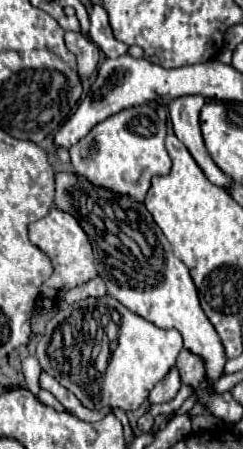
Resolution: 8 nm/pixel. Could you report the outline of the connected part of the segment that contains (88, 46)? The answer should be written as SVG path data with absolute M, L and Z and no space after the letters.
M75 31L65 33L65 45L71 53L75 53L81 77L89 77L97 69L99 47L93 41L89 41L85 35L75 33Z

